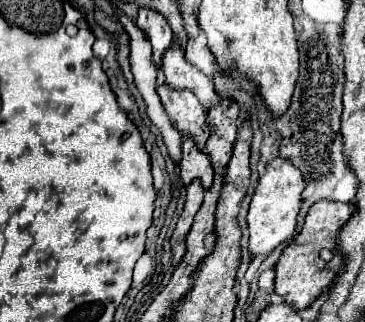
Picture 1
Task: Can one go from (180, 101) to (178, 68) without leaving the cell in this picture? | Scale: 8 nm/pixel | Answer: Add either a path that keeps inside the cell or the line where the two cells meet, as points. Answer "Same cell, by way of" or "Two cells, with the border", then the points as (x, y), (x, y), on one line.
Two cells, with the border (166, 84), (169, 84), (178, 92), (193, 92), (193, 95), (196, 95), (201, 107), (204, 107), (207, 113)

